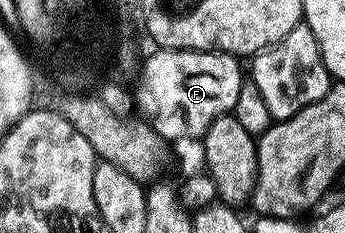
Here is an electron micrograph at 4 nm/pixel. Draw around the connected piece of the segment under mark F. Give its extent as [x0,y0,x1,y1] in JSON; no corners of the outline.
[147,49,245,140]

